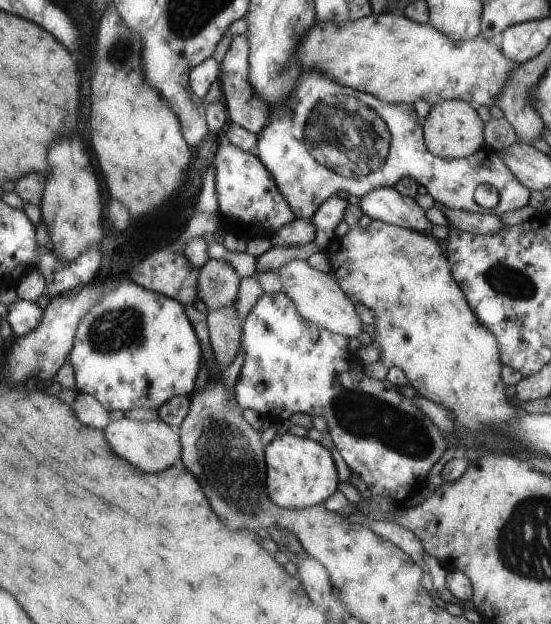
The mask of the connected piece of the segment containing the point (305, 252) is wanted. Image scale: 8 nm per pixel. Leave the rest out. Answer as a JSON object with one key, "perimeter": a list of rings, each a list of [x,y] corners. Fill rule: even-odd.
{"perimeter":[[[313,241],[303,245],[273,246],[258,258],[256,265],[258,271],[273,270],[282,267],[289,261],[306,261],[315,252],[325,252],[325,249],[317,246]]]}

